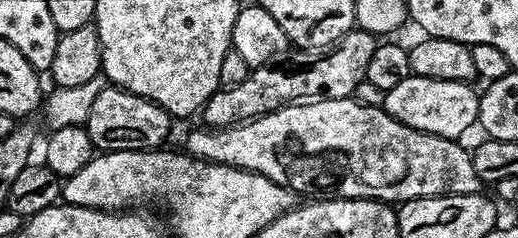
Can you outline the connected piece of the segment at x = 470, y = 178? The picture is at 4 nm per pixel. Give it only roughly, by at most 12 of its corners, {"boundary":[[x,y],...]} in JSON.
{"boundary":[[312,99],[185,154],[302,197],[476,195],[472,154],[382,107]]}

